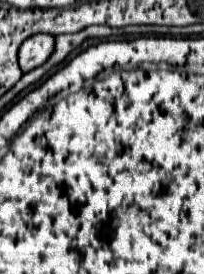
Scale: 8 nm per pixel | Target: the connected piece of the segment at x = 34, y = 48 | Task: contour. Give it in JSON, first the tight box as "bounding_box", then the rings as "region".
{"bounding_box":[17,35,53,73],"region":[[[33,35],[29,39],[25,39],[25,43],[21,43],[17,59],[19,59],[19,67],[23,73],[39,67],[41,63],[45,63],[51,55],[53,49],[53,35]]]}

